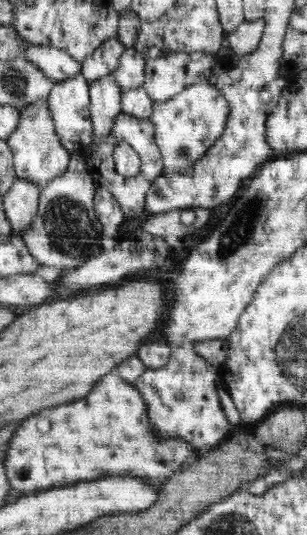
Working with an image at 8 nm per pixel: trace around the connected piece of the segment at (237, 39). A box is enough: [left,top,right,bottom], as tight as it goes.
[223,18,265,56]

